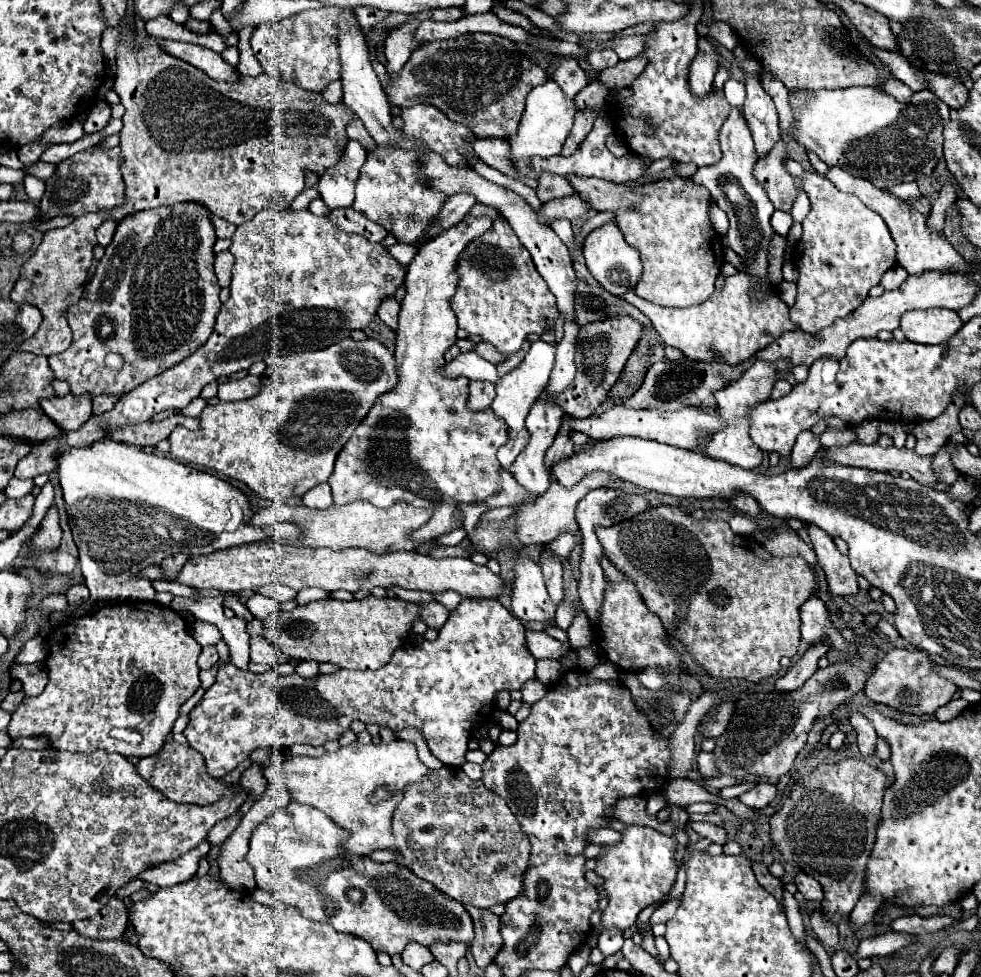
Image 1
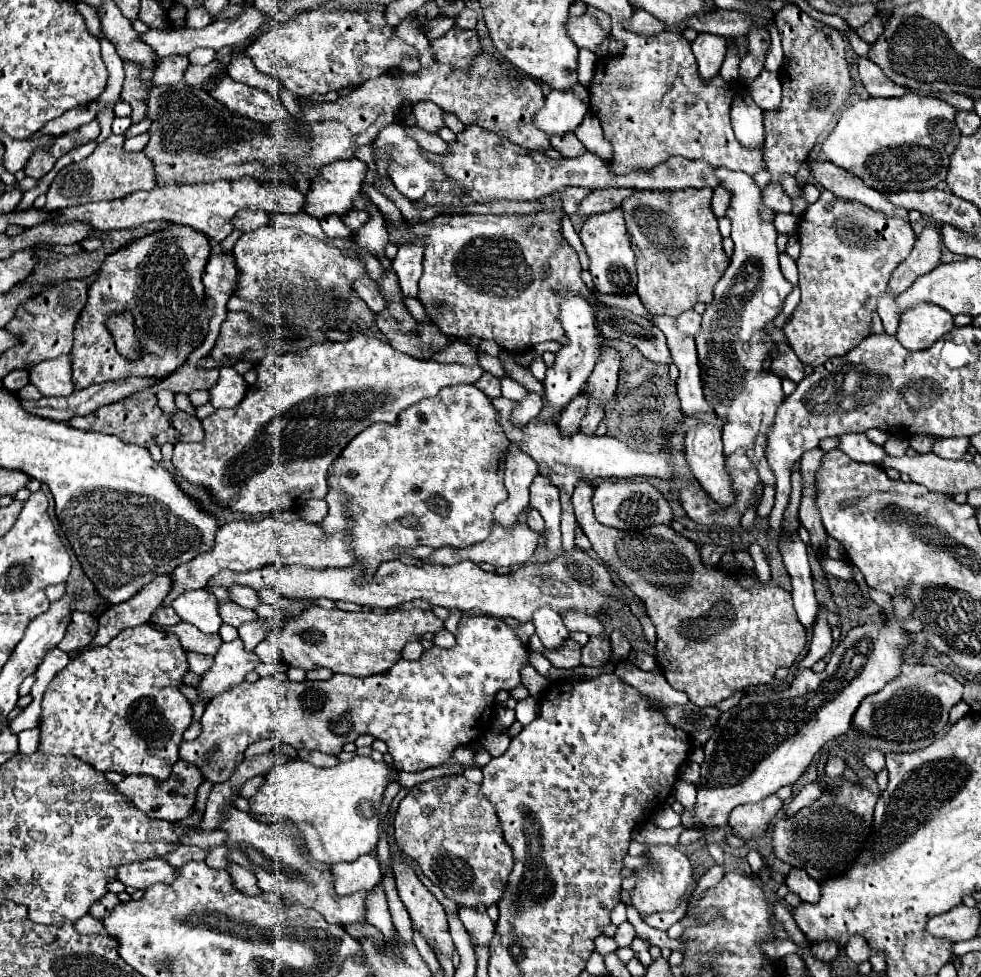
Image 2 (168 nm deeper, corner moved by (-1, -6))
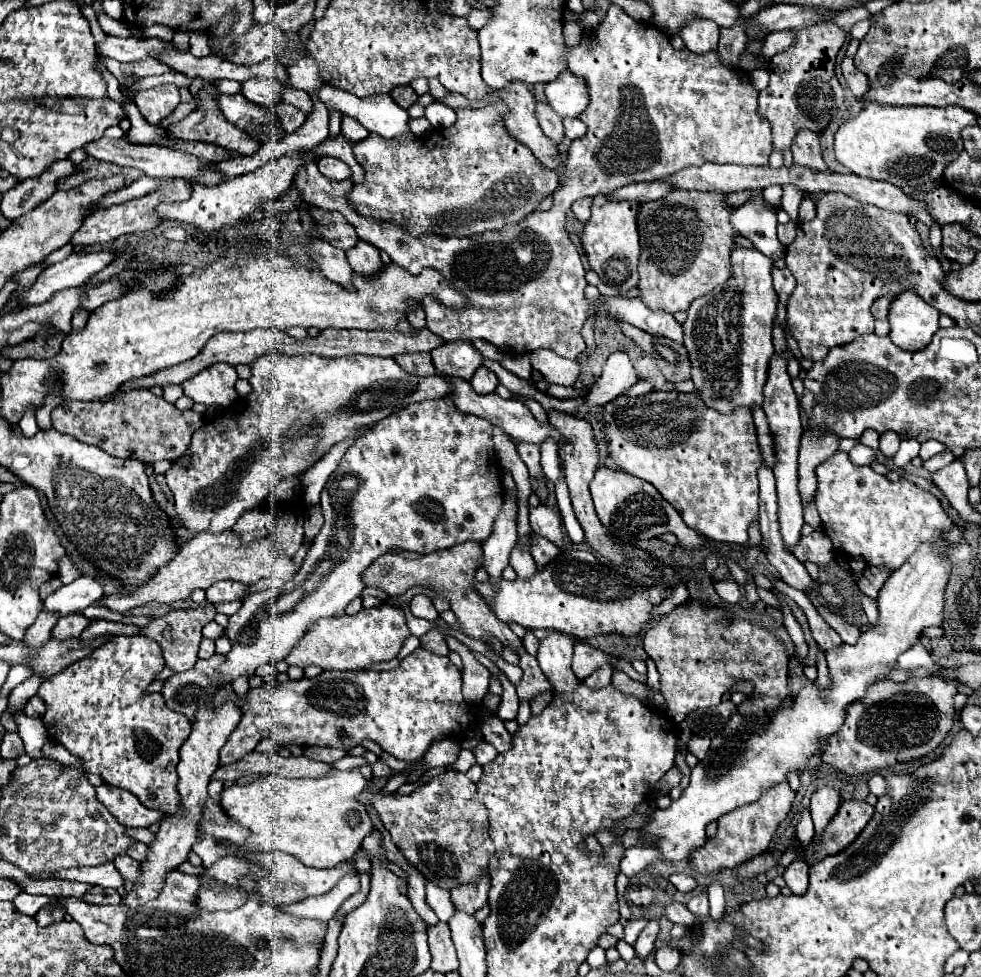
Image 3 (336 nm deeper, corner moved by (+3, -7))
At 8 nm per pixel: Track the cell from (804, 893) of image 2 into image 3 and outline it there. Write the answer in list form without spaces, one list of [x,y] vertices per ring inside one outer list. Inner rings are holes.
[[[796,859],[786,867],[784,879],[786,879],[786,885],[790,887],[790,891],[794,895],[806,893],[806,889],[808,889],[808,867],[810,865],[804,859]]]

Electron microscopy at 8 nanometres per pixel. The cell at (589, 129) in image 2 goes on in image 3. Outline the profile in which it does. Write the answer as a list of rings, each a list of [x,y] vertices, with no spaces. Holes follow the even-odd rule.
[[[570,117],[564,119],[564,135],[568,139],[578,139],[584,133],[586,133],[586,125],[582,125],[580,119],[570,119]]]

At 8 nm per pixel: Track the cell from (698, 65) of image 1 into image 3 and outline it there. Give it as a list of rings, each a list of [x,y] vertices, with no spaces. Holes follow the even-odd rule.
[[[690,19],[678,35],[684,41],[684,47],[692,53],[708,53],[718,47],[718,25],[708,19]]]

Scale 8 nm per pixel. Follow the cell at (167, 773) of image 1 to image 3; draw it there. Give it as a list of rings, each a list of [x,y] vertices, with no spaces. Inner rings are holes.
[[[98,785],[96,787],[96,799],[112,813],[112,817],[126,825],[126,827],[148,827],[152,823],[162,821],[158,811],[150,811],[148,807],[142,807],[130,791],[122,791],[120,787],[110,785]]]

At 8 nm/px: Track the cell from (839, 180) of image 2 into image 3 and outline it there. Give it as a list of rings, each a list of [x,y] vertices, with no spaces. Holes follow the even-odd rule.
[[[800,129],[798,135],[794,137],[790,149],[792,149],[796,165],[804,165],[804,167],[810,167],[814,171],[826,171],[828,169],[826,163],[822,161],[820,145],[818,145],[818,135],[814,131]]]

